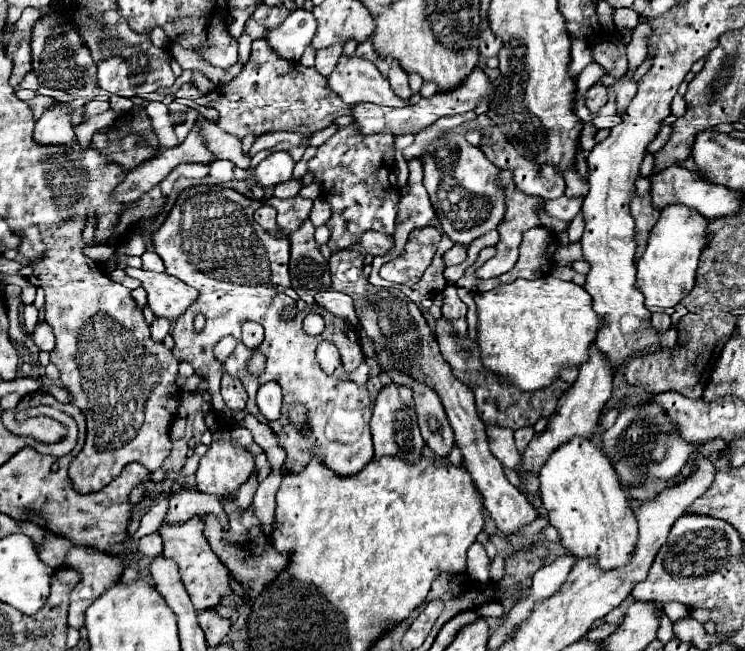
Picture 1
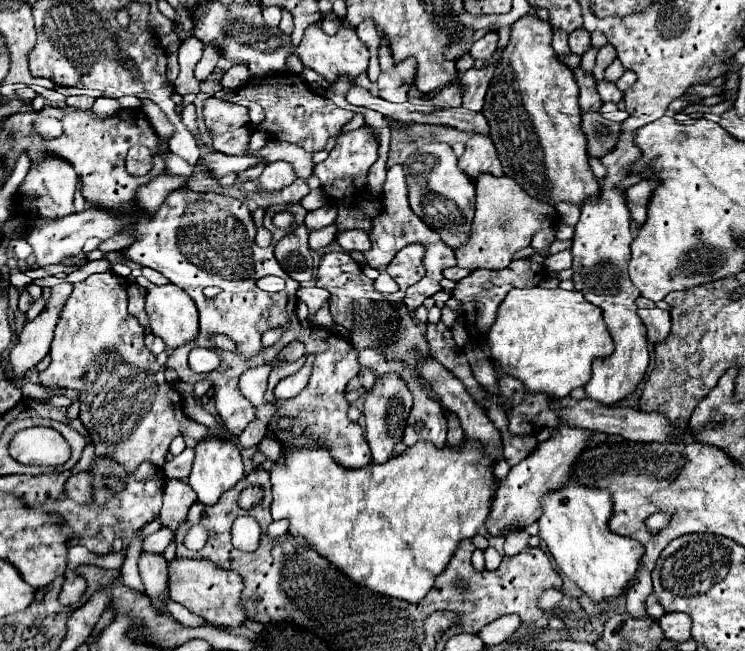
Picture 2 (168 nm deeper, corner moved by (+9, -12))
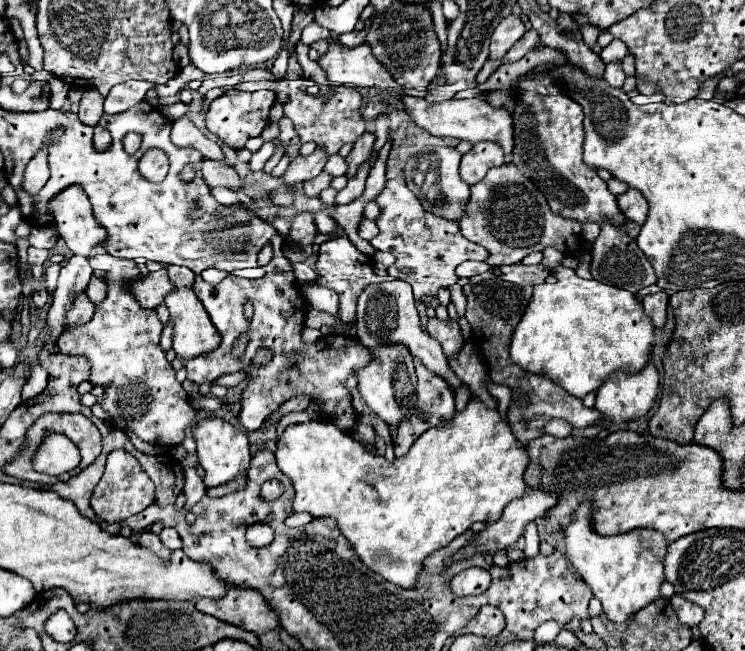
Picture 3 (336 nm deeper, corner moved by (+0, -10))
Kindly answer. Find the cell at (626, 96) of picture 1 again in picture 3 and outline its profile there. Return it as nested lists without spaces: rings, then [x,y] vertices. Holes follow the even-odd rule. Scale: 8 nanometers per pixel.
[[[607,64],[607,70],[605,70],[603,78],[605,78],[613,88],[621,88],[621,86],[623,86],[623,80],[625,80],[625,74],[623,74],[623,70],[621,70],[619,64]]]

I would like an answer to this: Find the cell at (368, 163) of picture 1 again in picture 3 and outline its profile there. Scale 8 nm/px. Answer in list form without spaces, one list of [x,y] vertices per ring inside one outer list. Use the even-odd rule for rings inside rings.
[[[365,132],[361,140],[358,139],[353,144],[353,150],[345,158],[345,162],[347,162],[347,174],[345,176],[347,178],[353,178],[357,174],[357,170],[361,168],[363,162],[373,164],[377,160],[377,152],[373,152],[372,150],[375,140],[376,137],[374,134]]]

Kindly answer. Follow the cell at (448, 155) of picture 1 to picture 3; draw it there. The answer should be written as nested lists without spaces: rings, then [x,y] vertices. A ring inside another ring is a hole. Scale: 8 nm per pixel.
[[[431,146],[427,152],[415,154],[407,160],[403,172],[409,190],[417,196],[421,206],[441,218],[447,218],[451,222],[461,222],[461,218],[467,214],[467,202],[469,202],[469,184],[459,176],[459,162],[461,154],[457,148],[449,146]]]

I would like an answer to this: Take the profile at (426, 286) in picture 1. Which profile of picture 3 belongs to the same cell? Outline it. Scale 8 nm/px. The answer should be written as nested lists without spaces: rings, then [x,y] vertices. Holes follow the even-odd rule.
[[[403,172],[385,184],[383,192],[377,196],[377,202],[381,206],[381,216],[377,218],[379,234],[371,240],[371,246],[375,250],[391,252],[395,256],[395,264],[387,272],[397,280],[409,282],[415,300],[423,300],[425,296],[437,296],[439,288],[453,286],[457,282],[455,268],[461,262],[487,258],[487,250],[481,250],[479,244],[465,240],[457,224],[423,210],[421,202],[407,188]]]

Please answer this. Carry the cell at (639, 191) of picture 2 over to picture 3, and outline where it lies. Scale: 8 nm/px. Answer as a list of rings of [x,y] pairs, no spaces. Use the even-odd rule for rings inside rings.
[[[629,188],[625,194],[617,196],[617,202],[619,202],[619,208],[621,208],[621,212],[625,214],[627,220],[633,220],[637,224],[645,224],[649,204],[639,190]]]

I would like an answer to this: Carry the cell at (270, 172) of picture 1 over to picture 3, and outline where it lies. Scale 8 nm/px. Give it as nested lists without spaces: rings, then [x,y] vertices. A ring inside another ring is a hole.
[[[317,148],[309,156],[293,158],[291,164],[287,166],[285,174],[283,174],[283,182],[293,186],[293,184],[299,184],[299,182],[305,182],[305,180],[311,180],[311,178],[319,176],[323,172],[325,160],[327,160],[327,154],[321,148]]]

